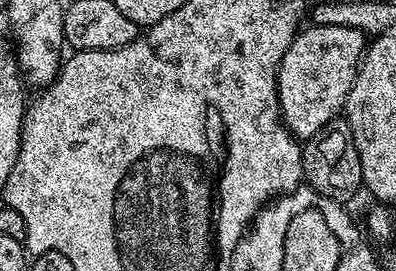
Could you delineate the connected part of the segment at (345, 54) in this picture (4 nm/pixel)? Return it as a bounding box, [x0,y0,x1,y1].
[279,24,365,138]

